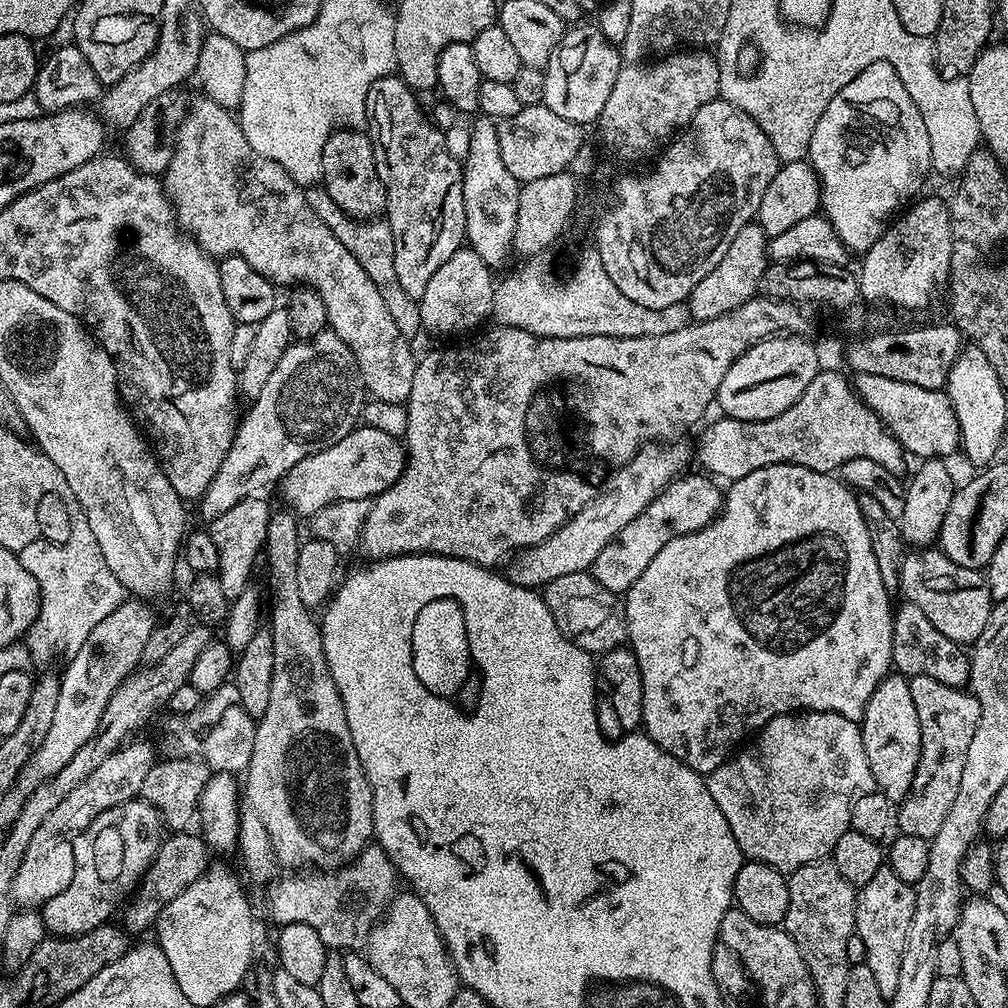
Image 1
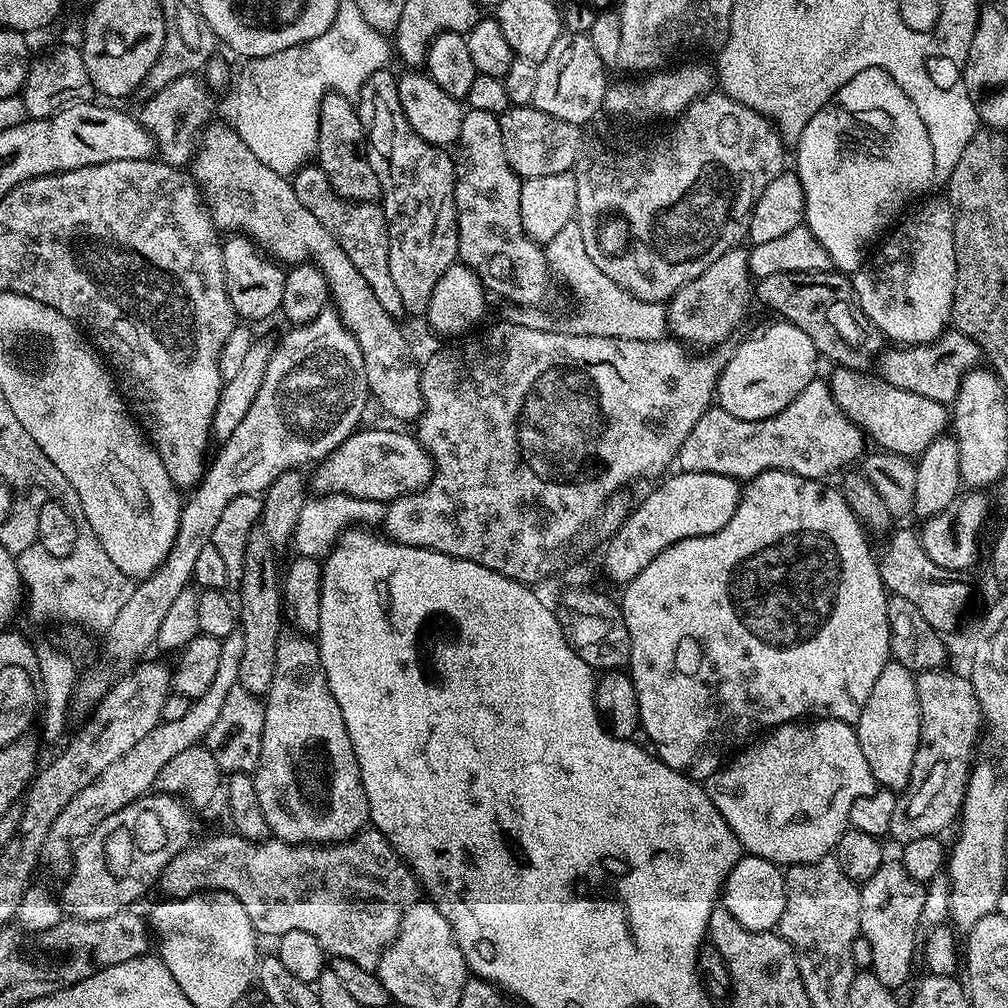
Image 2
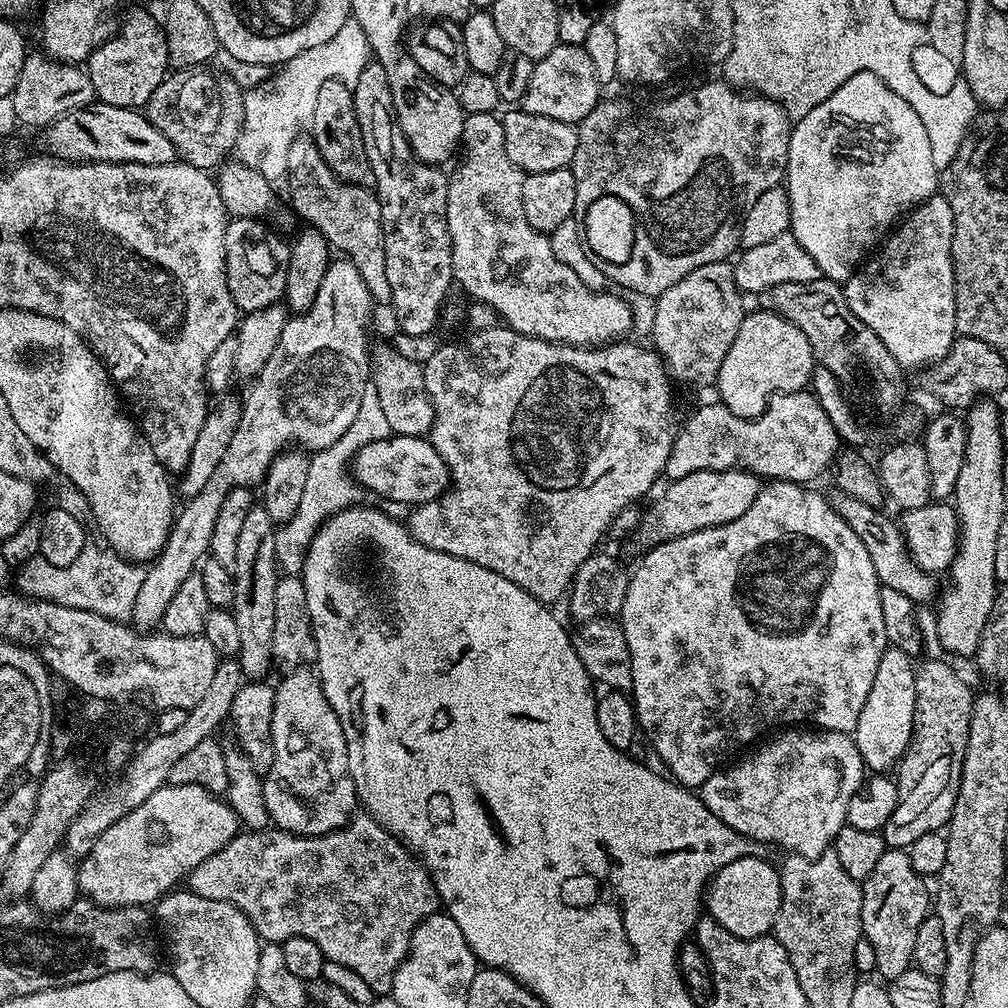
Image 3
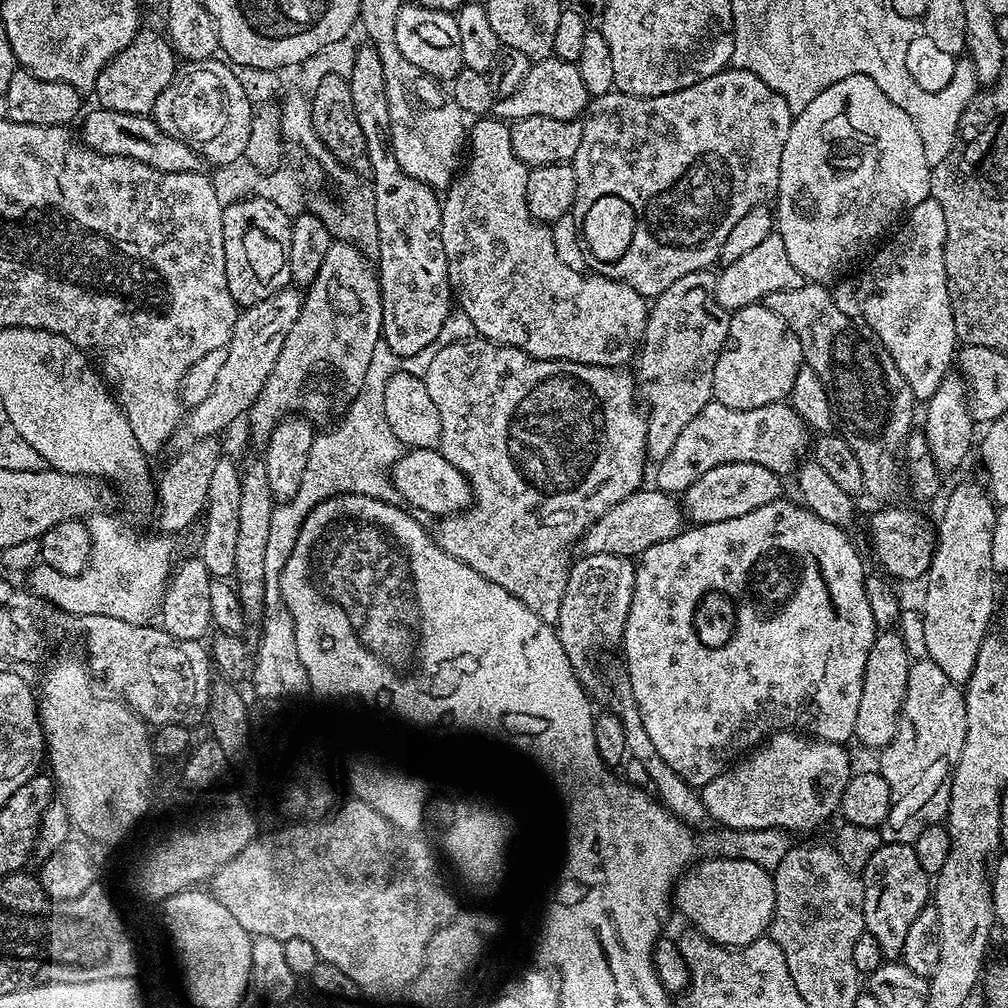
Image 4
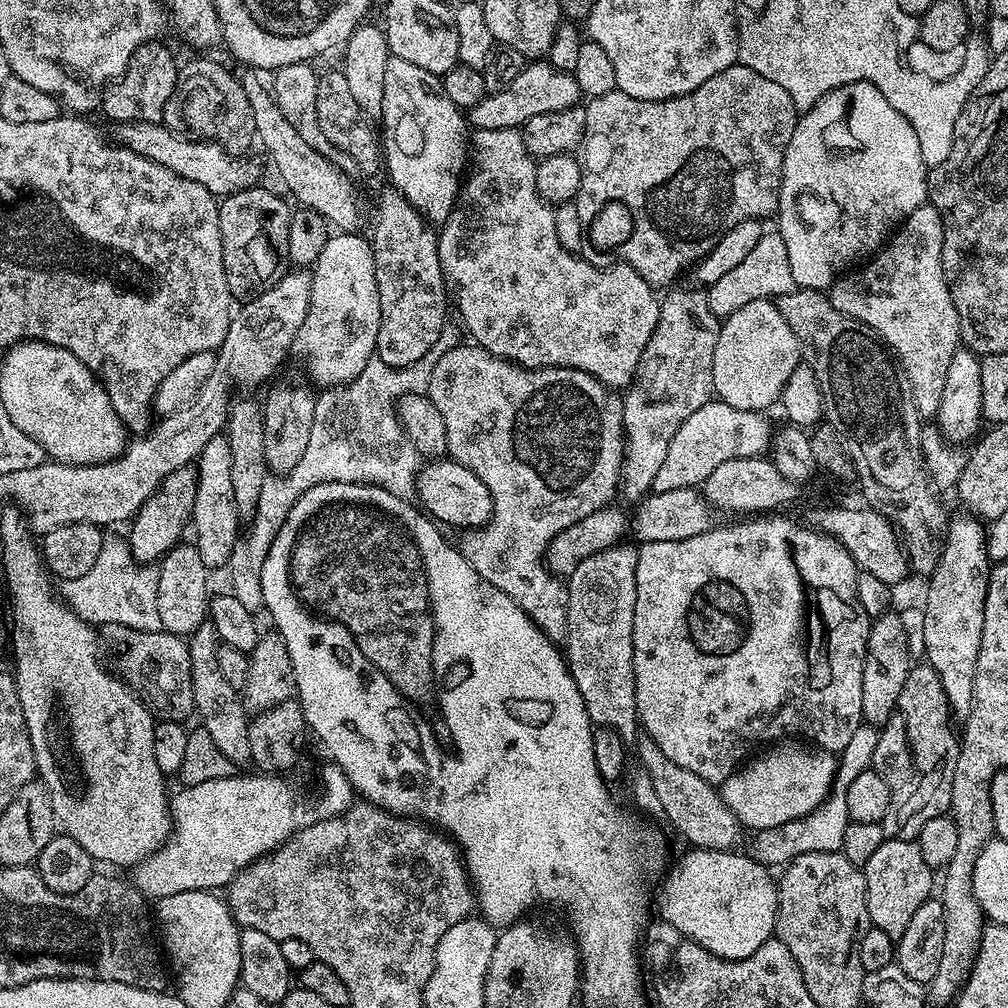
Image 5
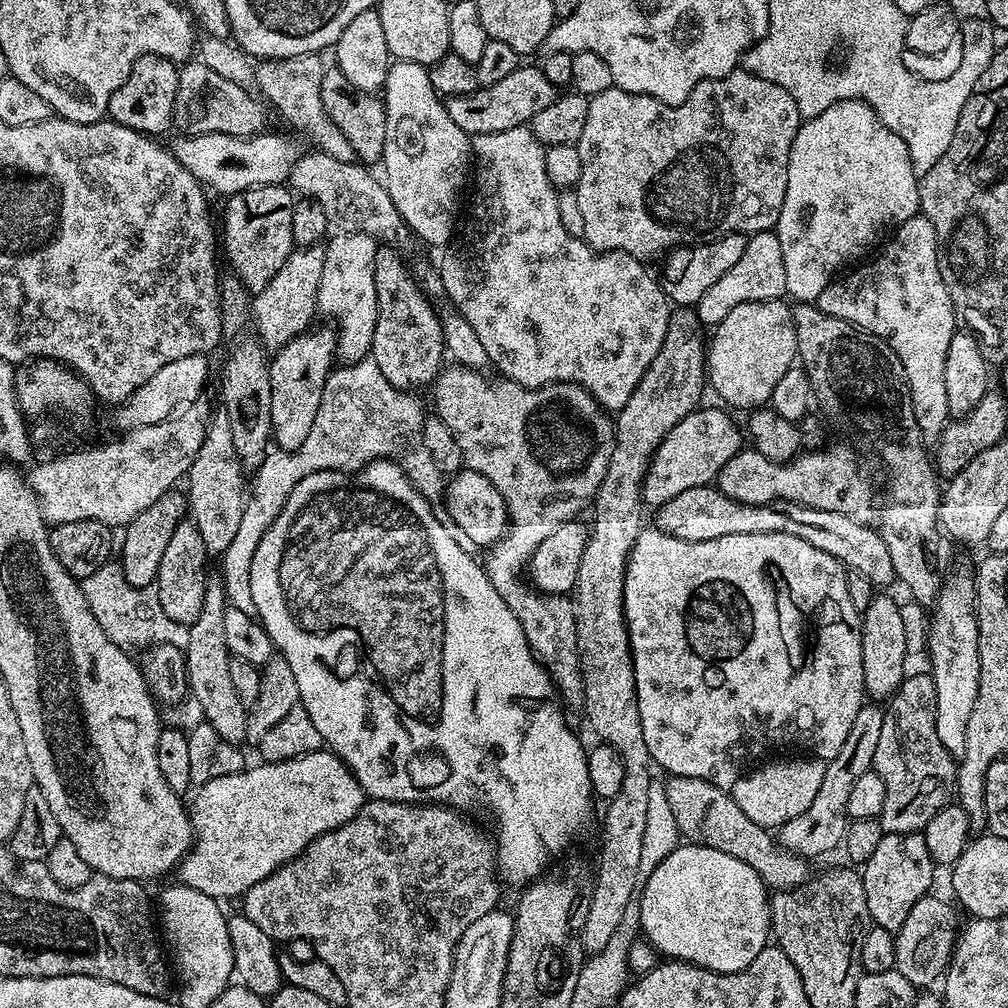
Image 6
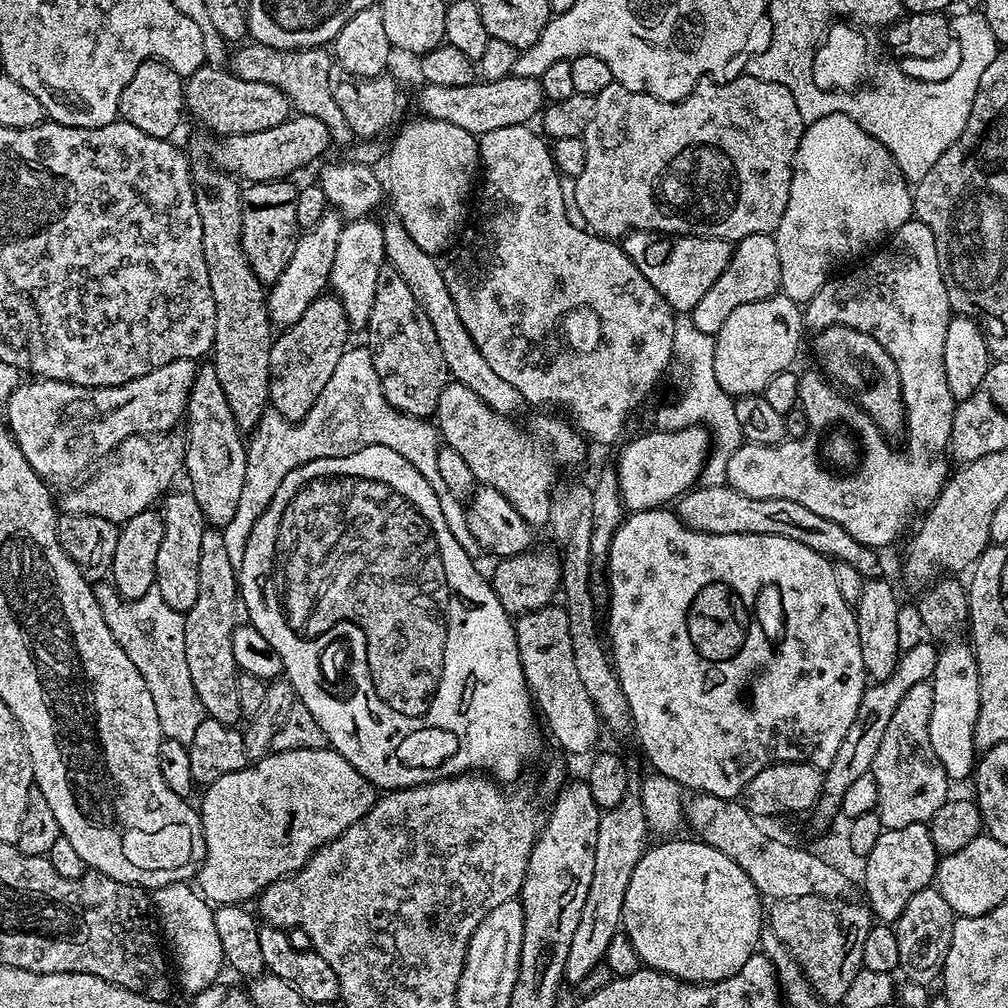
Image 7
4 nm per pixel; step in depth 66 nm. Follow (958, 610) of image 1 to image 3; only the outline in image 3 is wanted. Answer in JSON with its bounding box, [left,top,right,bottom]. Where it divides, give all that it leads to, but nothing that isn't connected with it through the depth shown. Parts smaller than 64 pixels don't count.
[827,491,937,606]

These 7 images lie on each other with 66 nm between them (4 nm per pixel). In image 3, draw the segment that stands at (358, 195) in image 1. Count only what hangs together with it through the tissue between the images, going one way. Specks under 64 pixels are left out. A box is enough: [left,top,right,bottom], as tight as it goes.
[310,80,375,189]

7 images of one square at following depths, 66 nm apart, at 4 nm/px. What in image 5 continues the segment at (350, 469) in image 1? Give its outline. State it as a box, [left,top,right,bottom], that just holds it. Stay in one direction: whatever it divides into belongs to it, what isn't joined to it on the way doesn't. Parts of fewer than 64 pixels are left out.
[414,458,492,530]

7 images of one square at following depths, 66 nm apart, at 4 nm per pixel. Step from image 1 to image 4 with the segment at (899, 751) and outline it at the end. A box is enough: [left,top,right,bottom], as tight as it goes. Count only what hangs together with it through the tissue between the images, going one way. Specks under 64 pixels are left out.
[855,630,909,749]

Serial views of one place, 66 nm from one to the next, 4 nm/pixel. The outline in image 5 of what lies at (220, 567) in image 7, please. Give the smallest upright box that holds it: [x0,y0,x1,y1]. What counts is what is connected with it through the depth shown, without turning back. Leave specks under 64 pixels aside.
[186,622,251,766]

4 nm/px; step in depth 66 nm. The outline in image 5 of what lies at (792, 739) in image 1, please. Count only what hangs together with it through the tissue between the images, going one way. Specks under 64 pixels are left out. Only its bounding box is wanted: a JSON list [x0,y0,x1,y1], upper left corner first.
[718,742,837,829]

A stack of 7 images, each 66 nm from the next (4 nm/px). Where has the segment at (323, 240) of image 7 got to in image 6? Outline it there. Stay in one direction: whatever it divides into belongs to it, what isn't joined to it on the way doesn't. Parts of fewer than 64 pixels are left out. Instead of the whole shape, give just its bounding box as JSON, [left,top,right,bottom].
[250,246,324,350]

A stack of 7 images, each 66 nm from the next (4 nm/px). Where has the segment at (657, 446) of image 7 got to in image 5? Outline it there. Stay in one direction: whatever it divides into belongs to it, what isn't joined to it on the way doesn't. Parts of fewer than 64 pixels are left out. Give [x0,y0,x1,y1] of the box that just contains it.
[651,398,774,492]

